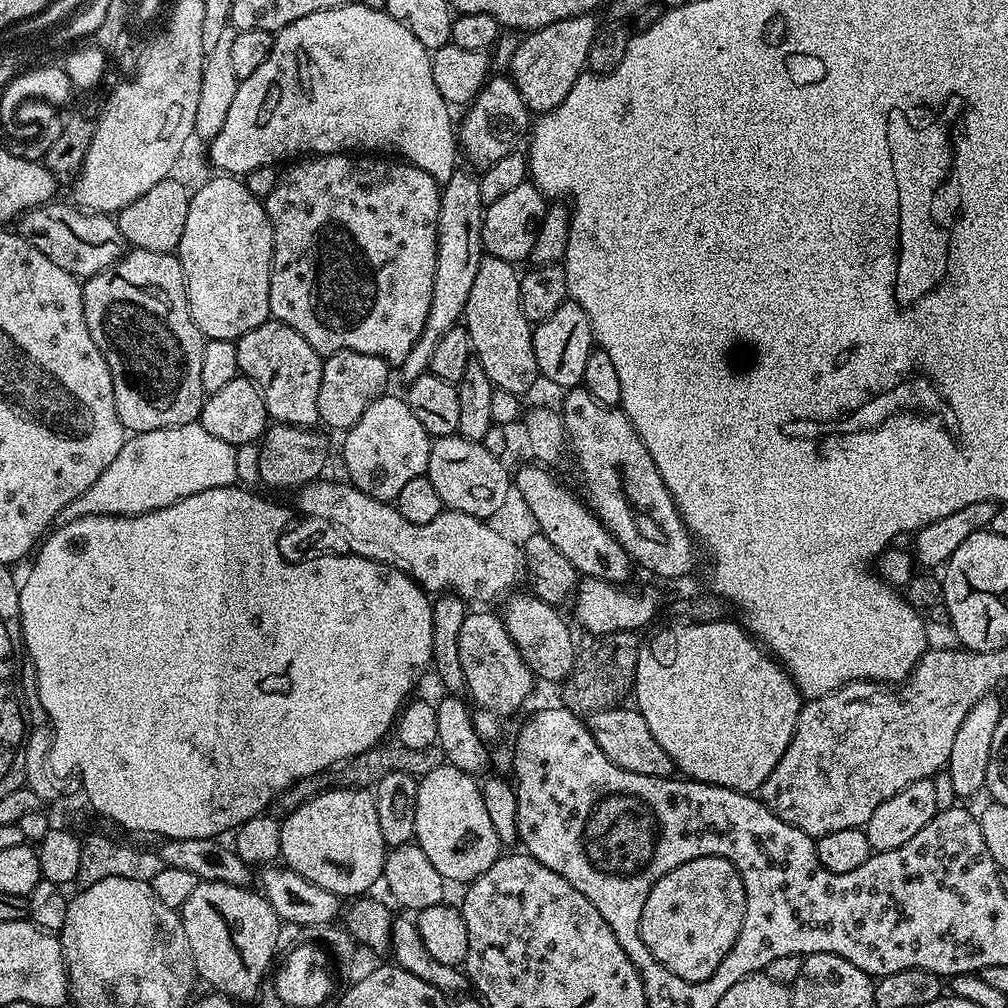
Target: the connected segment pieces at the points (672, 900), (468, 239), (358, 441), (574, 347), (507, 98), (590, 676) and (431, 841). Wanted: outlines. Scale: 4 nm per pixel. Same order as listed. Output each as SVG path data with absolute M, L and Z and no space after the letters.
M703 856L675 867L654 884L643 903L639 934L671 973L697 984L710 978L733 948L745 910L745 886L737 868L721 856Z
M457 170L440 190L434 294L430 298L430 310L426 314L424 329L414 346L410 346L410 354L406 354L398 366L404 382L410 382L428 372L430 354L434 352L434 346L438 346L438 338L442 338L446 330L461 323L466 298L470 298L470 286L474 286L474 277L478 275L478 266L485 255L482 222L486 206L482 202L479 179L471 171L468 172Z
M381 394L372 400L370 406L366 406L362 418L358 418L355 426L343 433L344 468L348 471L347 479L358 490L362 490L362 494L375 500L392 502L395 501L398 494L396 488L402 490L402 486L406 486L406 482L425 475L432 440L428 431L422 426L422 422L418 422L418 418L414 418L414 413L410 411L407 399L403 395L388 395Z
M565 301L542 323L533 327L532 345L536 359L536 371L552 384L563 390L571 390L583 385L586 374L586 358L590 358L595 345L595 336L590 326L589 316L577 303Z
M504 74L489 75L484 89L467 105L465 112L468 113L464 121L458 124L458 148L463 159L465 156L476 170L494 166L498 158L506 158L506 154L517 151L519 144L516 143L525 139L530 128L530 110L524 105L514 81Z
M611 632L605 636L597 636L591 642L579 649L576 653L576 666L572 669L571 676L567 680L559 681L560 700L559 707L568 708L577 714L591 714L598 710L607 708L618 708L625 703L624 700L633 695L636 683L636 663L638 654L642 650L642 640L640 644L639 635L636 632Z
M441 763L441 768L428 772L416 786L415 843L441 870L448 868L476 868L494 866L498 859L498 841L494 822L488 820L482 802L482 788L475 784L473 773L458 770L453 764Z

